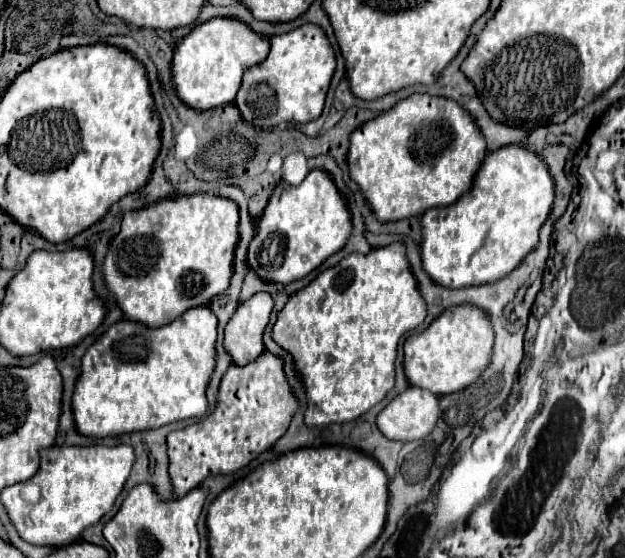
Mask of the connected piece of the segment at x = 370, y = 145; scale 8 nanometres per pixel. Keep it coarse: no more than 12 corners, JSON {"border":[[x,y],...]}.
{"border":[[413,93],[351,133],[379,221],[471,189],[485,139],[453,99]]}

